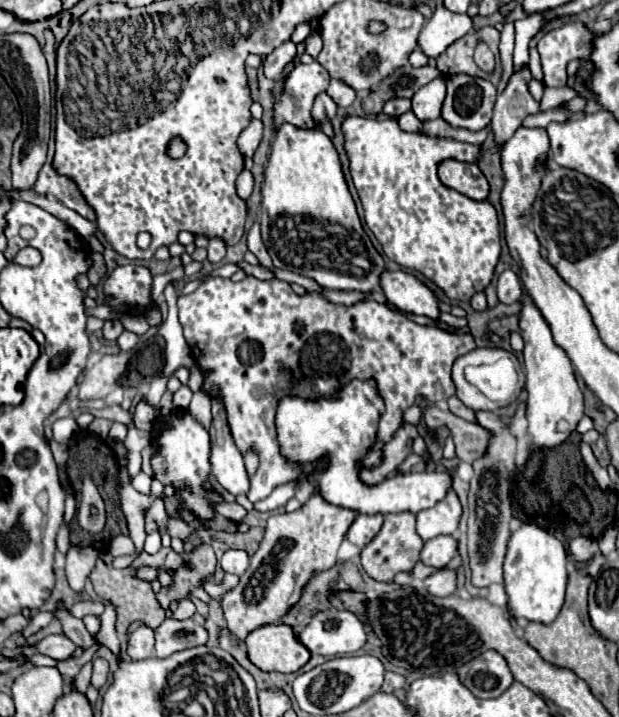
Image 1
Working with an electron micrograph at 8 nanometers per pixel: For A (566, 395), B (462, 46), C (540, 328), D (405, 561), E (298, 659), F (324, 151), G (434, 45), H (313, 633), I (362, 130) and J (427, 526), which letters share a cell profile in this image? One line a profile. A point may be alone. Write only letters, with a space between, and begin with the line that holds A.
A C
B
D
E
F
G
H
I
J

